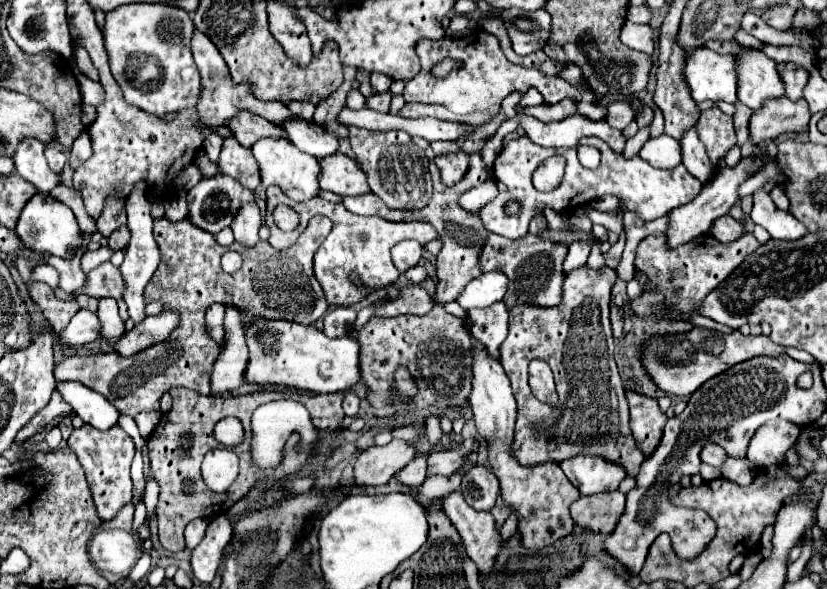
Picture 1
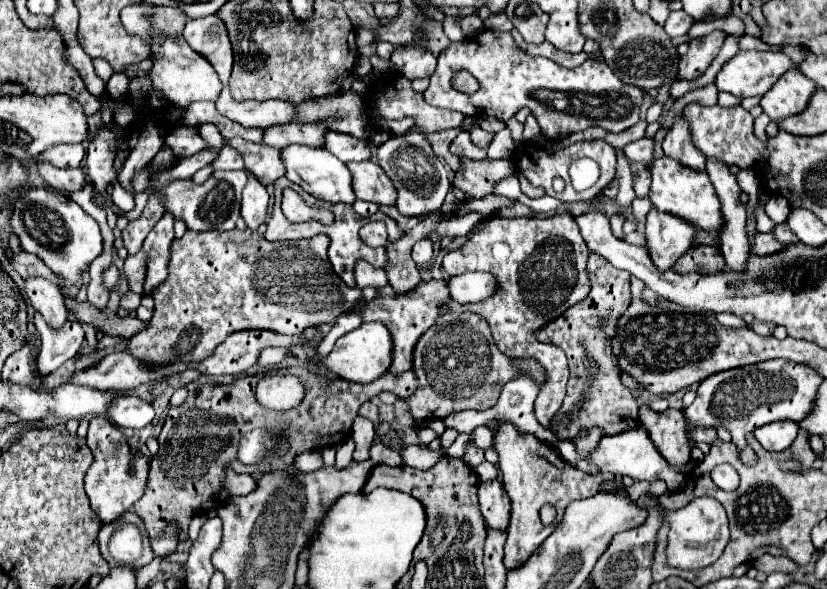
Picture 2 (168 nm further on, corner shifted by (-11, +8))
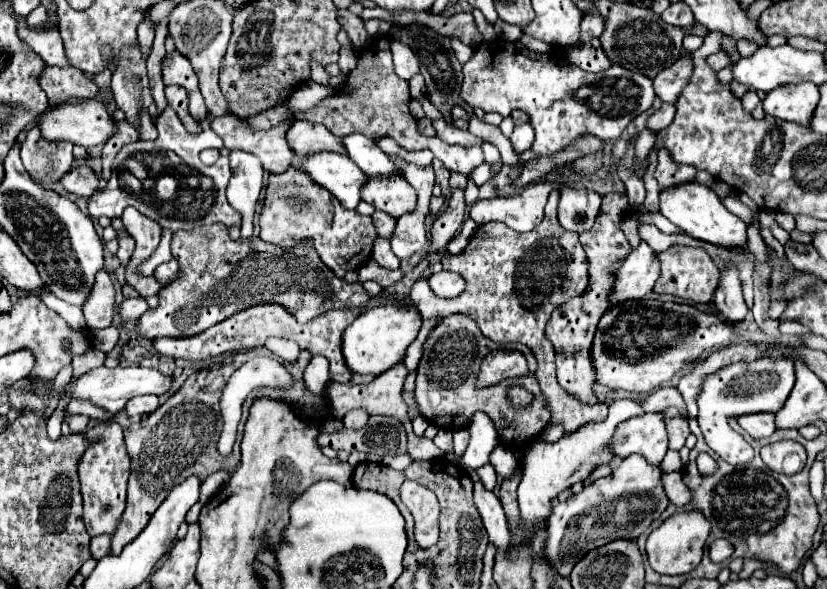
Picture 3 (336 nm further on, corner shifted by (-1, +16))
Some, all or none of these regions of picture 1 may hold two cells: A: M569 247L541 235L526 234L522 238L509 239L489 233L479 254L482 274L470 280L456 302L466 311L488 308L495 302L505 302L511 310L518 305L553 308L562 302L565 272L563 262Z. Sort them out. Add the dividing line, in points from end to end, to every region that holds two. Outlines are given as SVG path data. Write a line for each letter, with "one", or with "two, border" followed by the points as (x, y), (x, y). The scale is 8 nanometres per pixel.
A: two, border (482, 273), (485, 271), (499, 271), (507, 278), (503, 300)

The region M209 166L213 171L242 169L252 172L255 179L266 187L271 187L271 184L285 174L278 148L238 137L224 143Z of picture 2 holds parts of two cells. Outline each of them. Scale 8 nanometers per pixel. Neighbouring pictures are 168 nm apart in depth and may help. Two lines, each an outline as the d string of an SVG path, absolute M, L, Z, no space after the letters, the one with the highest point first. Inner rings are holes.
M236 137L229 141L242 154L246 171L252 172L255 179L264 186L271 187L278 178L284 177L284 166L278 148L263 143L252 143Z
M229 142L224 143L221 151L217 153L217 156L209 166L212 167L213 171L246 170L242 154L234 148L234 145L230 145Z

